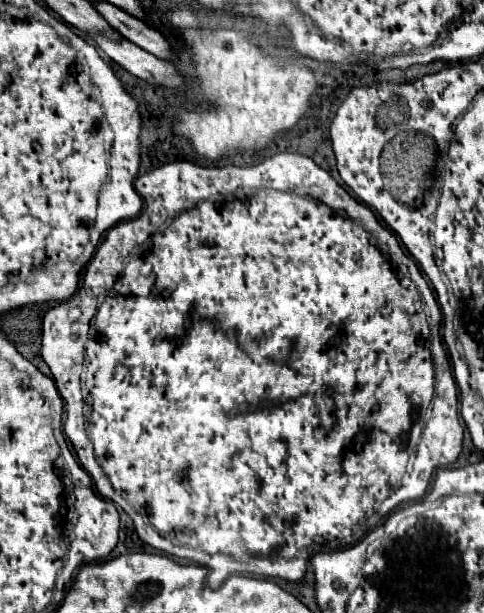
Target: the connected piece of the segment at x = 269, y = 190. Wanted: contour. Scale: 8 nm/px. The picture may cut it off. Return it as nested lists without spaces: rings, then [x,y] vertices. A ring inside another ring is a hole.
[[[277,153],[253,167],[201,167],[191,161],[171,161],[141,175],[135,181],[135,189],[143,197],[143,209],[131,223],[149,223],[149,233],[155,233],[167,219],[175,217],[175,221],[167,221],[151,241],[143,241],[143,245],[131,253],[131,261],[127,261],[127,269],[123,269],[119,281],[115,281],[117,275],[111,273],[85,273],[83,285],[67,301],[51,307],[43,317],[41,357],[49,365],[65,401],[65,435],[73,443],[79,463],[93,477],[97,491],[131,515],[138,537],[147,545],[174,558],[207,565],[211,573],[215,571],[215,575],[219,575],[219,583],[231,573],[259,573],[285,581],[299,581],[305,575],[311,555],[355,543],[355,527],[363,527],[363,517],[373,517],[379,511],[383,511],[385,517],[397,505],[421,499],[427,493],[435,469],[449,465],[459,457],[463,427],[457,411],[457,385],[437,333],[441,321],[439,303],[413,259],[403,253],[395,235],[377,221],[367,205],[351,197],[325,169],[305,155]],[[83,399],[87,401],[87,431]],[[421,420],[428,422],[421,431],[417,447],[413,429]]]

